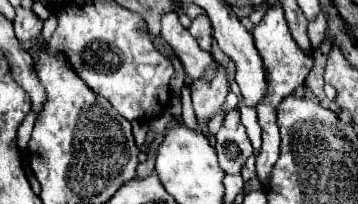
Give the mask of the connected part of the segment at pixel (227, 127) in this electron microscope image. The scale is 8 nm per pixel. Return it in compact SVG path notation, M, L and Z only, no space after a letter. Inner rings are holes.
M227 111L225 119L223 119L223 127L219 129L219 133L215 135L217 145L217 157L219 157L219 165L225 173L241 173L245 161L253 155L253 147L251 141L247 137L245 125L239 119L239 111Z

